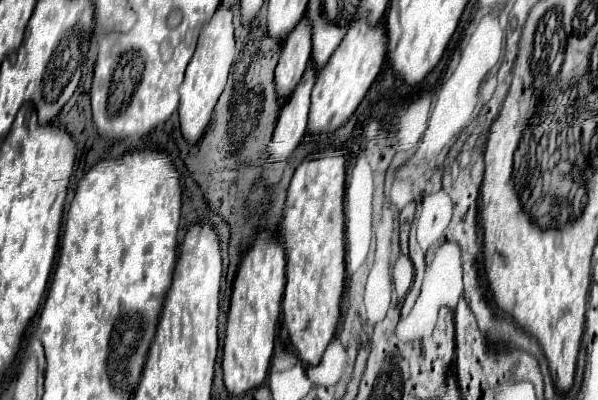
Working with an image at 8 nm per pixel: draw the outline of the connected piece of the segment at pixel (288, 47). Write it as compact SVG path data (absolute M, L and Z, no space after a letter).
M303 17L283 41L281 59L275 69L275 85L281 101L285 101L291 95L309 61L311 61L311 25L307 23L307 17Z

